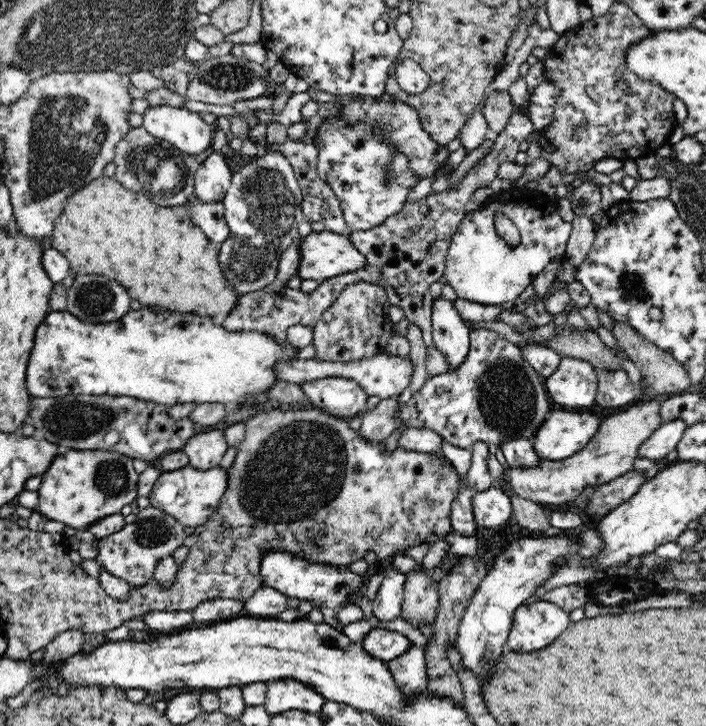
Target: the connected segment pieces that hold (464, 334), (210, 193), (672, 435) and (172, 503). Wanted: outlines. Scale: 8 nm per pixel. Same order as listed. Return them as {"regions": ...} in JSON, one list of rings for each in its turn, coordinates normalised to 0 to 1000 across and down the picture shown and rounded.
{"regions":[[[[620,410],[612,419],[612,455],[616,478],[646,510],[663,490],[666,453],[643,424],[642,415]]],[[[300,209],[278,234],[273,267],[286,278],[312,278],[327,255],[329,237],[312,209]]],[[[962,576],[960,579],[938,583],[924,596],[924,601],[907,613],[902,631],[916,631],[939,638],[945,625],[949,625],[958,617],[973,590],[973,584]]],[[[263,642],[256,647],[232,650],[227,653],[211,682],[212,693],[217,700],[249,713],[261,726],[288,725],[314,690],[323,674],[323,661],[323,647],[312,642],[299,647],[278,647],[275,643]]]]}

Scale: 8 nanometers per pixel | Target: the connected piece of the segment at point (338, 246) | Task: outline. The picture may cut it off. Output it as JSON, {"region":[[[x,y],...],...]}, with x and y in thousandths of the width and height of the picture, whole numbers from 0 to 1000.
{"region":[[[442,318],[426,331],[428,362],[422,380],[450,388],[514,372],[521,362],[492,324]]]}

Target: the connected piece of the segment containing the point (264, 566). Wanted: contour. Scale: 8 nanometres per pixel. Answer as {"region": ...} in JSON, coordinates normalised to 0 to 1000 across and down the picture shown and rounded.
{"region":[[[405,760],[374,763],[368,771],[368,792],[371,792],[375,807],[391,811],[402,822],[443,831],[443,837],[450,837],[459,847],[459,857],[480,869],[486,862],[482,862],[476,855],[477,844],[489,833],[503,829],[510,821],[508,817],[516,817],[520,804],[516,791],[496,787],[494,780],[442,774]]]}

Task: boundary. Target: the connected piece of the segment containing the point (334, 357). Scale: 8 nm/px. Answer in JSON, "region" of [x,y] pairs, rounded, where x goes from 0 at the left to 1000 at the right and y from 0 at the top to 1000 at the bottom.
{"region":[[[507,387],[490,394],[443,448],[442,474],[448,478],[445,494],[492,500],[541,486],[550,467],[557,461],[557,446],[550,435],[552,421],[548,402],[538,391]]]}

